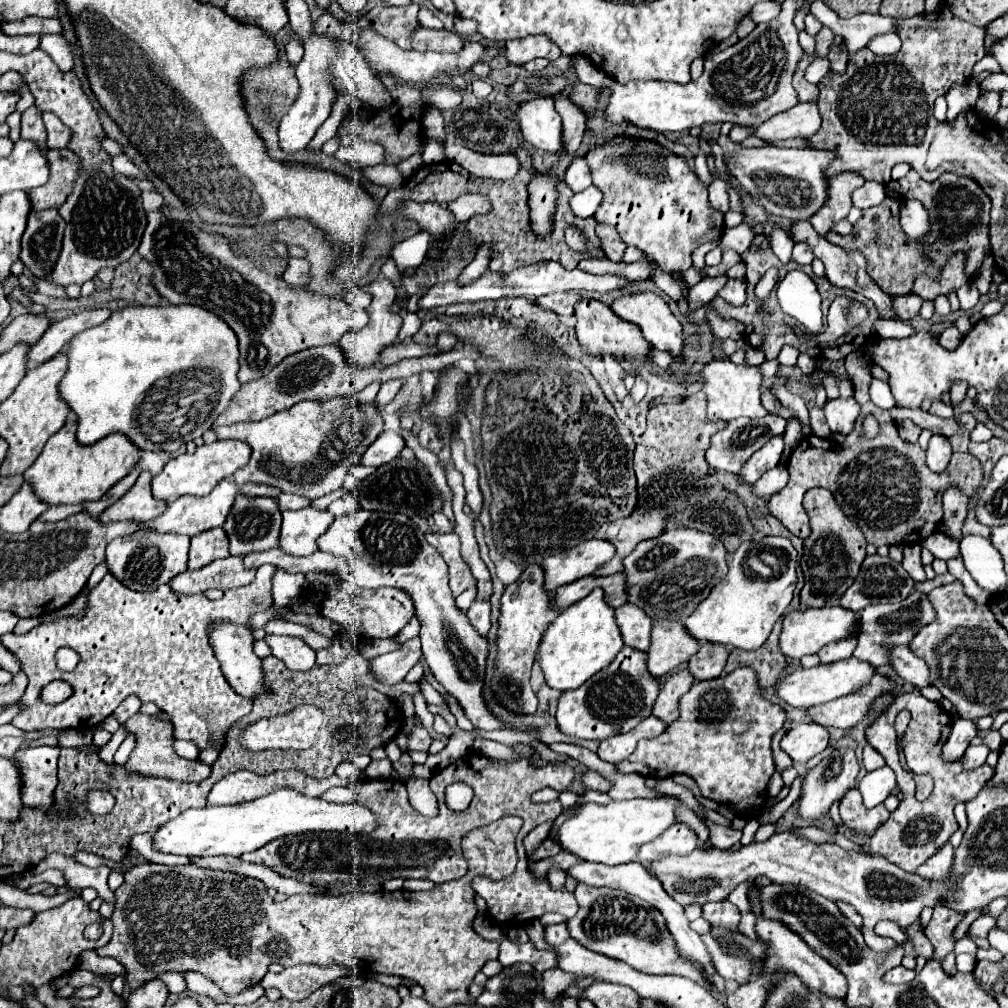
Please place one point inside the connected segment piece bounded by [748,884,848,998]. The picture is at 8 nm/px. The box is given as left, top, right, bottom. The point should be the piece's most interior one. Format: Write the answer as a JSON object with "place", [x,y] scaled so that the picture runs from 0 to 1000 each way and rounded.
{"place":[780,941]}

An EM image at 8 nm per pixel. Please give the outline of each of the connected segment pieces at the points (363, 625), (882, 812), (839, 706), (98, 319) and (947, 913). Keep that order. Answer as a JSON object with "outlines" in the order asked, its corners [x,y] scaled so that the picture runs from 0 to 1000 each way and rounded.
{"outlines":[[[[339,577],[333,587],[327,587],[319,599],[317,609],[341,621],[341,625],[359,629],[363,633],[391,633],[411,611],[409,593],[397,583],[373,583],[363,585],[349,577]]],[[[845,782],[837,794],[833,796],[833,812],[835,815],[847,823],[853,829],[863,829],[877,813],[881,813],[881,804],[877,798],[871,798],[867,802],[859,802],[855,798],[855,788],[851,782]]],[[[869,669],[865,673],[865,677],[849,688],[841,688],[835,692],[829,692],[821,698],[813,698],[813,700],[806,700],[802,704],[802,708],[806,710],[808,716],[829,720],[829,722],[845,722],[851,716],[855,716],[857,712],[861,712],[863,702],[867,698],[869,692],[885,687],[889,683],[889,677],[879,671],[879,669]]],[[[95,306],[95,308],[83,308],[77,312],[71,312],[60,319],[54,319],[44,329],[44,333],[32,343],[32,347],[28,351],[30,363],[38,363],[38,361],[50,357],[56,349],[60,349],[71,337],[71,333],[105,319],[109,313],[111,313],[111,308]]],[[[933,891],[926,902],[925,913],[919,919],[919,929],[927,938],[927,950],[937,952],[942,944],[946,944],[946,921],[956,913],[956,905],[944,903],[938,899],[938,893]]]]}

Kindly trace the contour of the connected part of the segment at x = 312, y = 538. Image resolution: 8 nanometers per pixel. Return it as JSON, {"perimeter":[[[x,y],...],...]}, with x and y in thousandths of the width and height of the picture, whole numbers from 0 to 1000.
{"perimeter":[[[308,502],[300,506],[282,506],[280,514],[278,544],[292,552],[312,550],[315,546],[313,536],[331,518],[331,510]]]}

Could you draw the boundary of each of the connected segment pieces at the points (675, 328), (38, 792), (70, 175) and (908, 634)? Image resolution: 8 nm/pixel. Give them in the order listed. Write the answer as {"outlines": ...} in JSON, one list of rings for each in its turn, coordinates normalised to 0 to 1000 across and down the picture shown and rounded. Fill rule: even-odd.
{"outlines":[[[[629,290],[607,300],[607,310],[635,323],[639,335],[653,347],[677,351],[677,321],[651,290]]],[[[38,740],[20,742],[16,746],[16,756],[24,764],[24,798],[42,806],[52,804],[54,784],[58,778],[56,756],[60,750],[60,740]]],[[[67,147],[48,149],[48,161],[52,163],[50,179],[30,190],[32,208],[60,206],[71,190],[75,177],[79,175],[79,155]]],[[[905,587],[899,595],[889,599],[865,599],[853,607],[853,629],[851,629],[851,641],[847,645],[847,651],[865,657],[865,661],[877,661],[883,657],[883,643],[885,641],[903,641],[909,627],[929,615],[929,605],[925,597],[921,595],[921,589],[917,587]]]]}

